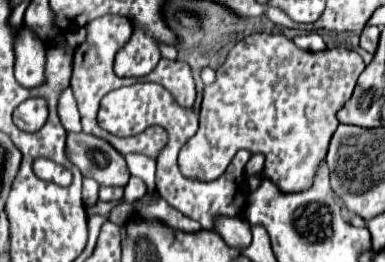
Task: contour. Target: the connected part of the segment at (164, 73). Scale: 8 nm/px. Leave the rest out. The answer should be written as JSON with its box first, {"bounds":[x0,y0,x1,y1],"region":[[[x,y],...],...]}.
{"bounds":[141,58,195,108],"region":[[[163,58],[159,62],[159,66],[141,80],[157,82],[157,84],[165,86],[173,94],[173,98],[185,108],[191,108],[195,102],[195,82],[193,82],[191,70],[185,62],[179,62],[179,60],[171,62],[171,60]]]}

